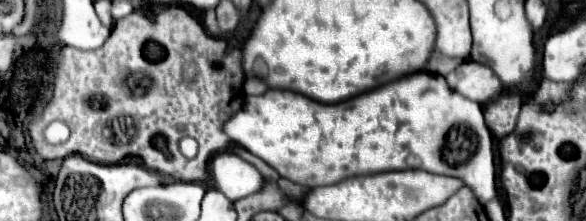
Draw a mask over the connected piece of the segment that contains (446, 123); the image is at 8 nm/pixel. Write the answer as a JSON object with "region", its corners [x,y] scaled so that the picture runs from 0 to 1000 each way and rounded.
{"region":[[[717,321],[689,339],[676,367],[570,475],[553,475],[495,412],[457,403],[451,430],[423,439],[416,484],[382,557],[382,602],[396,647],[423,674],[430,701],[468,756],[478,801],[529,855],[567,837],[601,792],[727,765],[744,792],[765,792],[792,819],[792,837],[809,864],[819,928],[833,928],[846,891],[840,611],[826,557],[823,484],[812,457],[771,412],[758,348],[744,330]]]}

